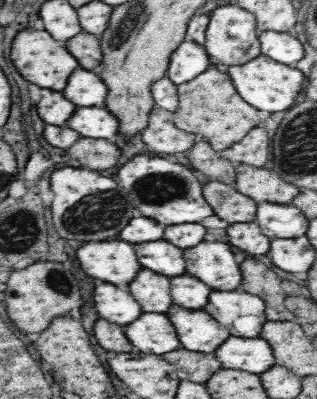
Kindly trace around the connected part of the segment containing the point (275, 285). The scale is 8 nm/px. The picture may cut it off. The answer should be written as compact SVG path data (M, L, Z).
M246 259L240 263L242 289L260 295L266 305L265 317L269 321L294 321L294 311L284 307L286 293L282 291L280 278L272 269L256 259Z

